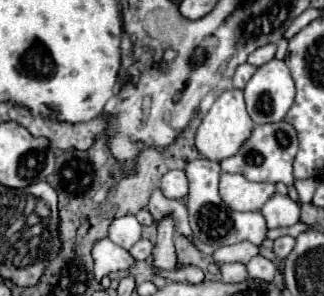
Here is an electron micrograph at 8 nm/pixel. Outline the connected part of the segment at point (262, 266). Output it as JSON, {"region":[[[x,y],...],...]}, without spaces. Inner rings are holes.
{"region":[[[257,254],[253,256],[249,262],[247,262],[247,272],[251,278],[259,278],[259,280],[273,280],[277,268],[275,268],[275,262],[271,262],[269,258]]]}

